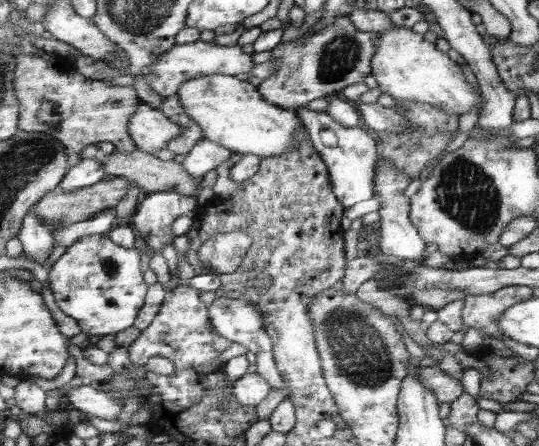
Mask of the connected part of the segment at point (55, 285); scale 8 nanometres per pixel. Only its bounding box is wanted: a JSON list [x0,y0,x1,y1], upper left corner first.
[48,234,148,339]

